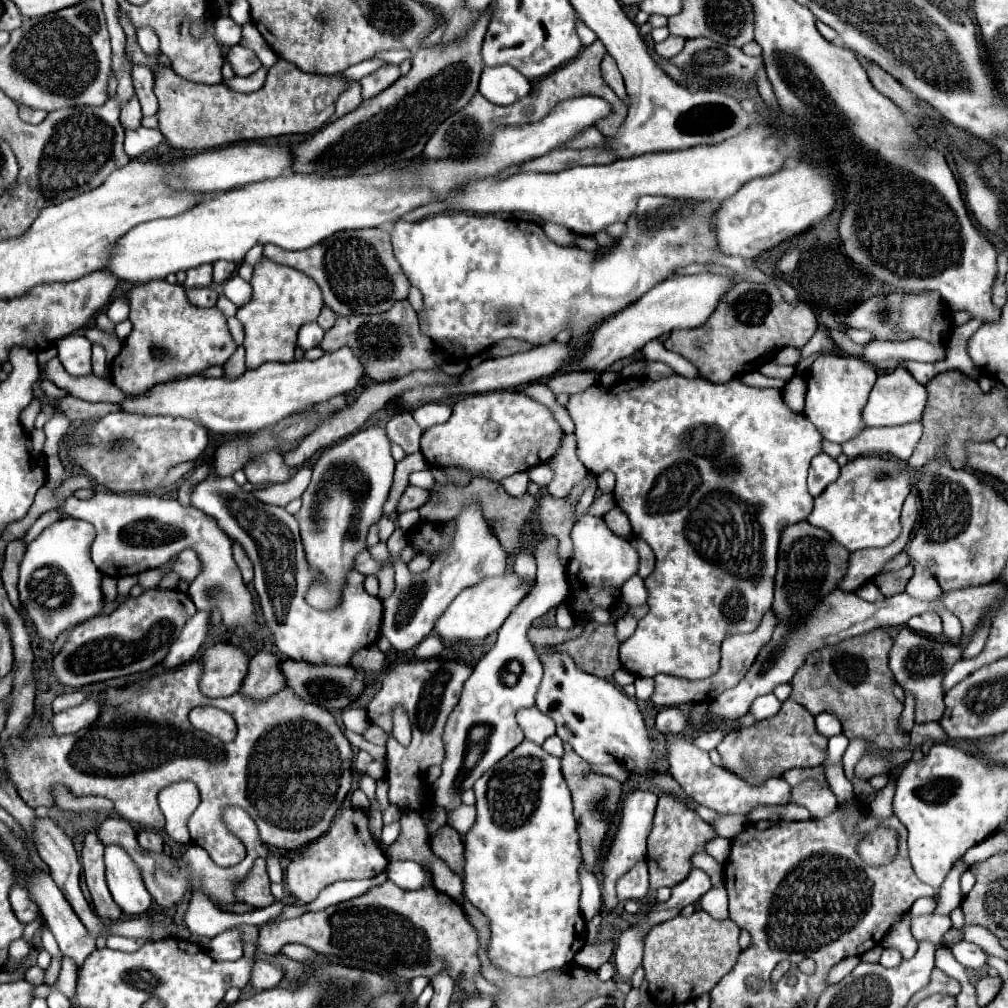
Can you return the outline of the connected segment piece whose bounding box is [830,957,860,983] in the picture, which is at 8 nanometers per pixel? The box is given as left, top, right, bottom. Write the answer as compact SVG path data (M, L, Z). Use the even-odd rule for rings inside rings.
M848 957L842 963L836 965L834 971L830 971L830 983L838 983L842 981L846 975L850 975L854 971L854 967L860 963L860 957Z

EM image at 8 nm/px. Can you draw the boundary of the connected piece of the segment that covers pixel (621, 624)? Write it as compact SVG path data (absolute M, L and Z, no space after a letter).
M622 617L616 621L616 637L618 637L618 643L624 643L626 637L630 637L636 629L636 619L634 617Z

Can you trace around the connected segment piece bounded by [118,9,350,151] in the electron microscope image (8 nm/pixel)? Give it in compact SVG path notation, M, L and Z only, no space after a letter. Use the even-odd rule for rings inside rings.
M118 9L118 23L126 33L126 53L130 55L130 61L146 65L154 71L154 93L160 103L158 121L162 121L160 131L166 137L166 141L176 149L204 151L236 141L318 131L334 115L336 99L346 89L346 85L350 85L350 81L342 75L304 73L286 59L278 59L268 69L264 87L254 93L238 93L224 83L192 83L174 73L172 67L158 65L158 55L154 57L140 49L140 45L136 43L136 27L122 9Z

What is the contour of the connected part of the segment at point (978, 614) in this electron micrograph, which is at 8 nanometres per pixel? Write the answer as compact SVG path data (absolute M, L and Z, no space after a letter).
M990 583L990 585L978 585L972 589L960 589L954 593L942 593L944 605L948 611L952 611L964 627L964 633L960 637L960 643L966 645L974 633L974 627L984 617L984 613L998 603L1006 595L1006 589Z

